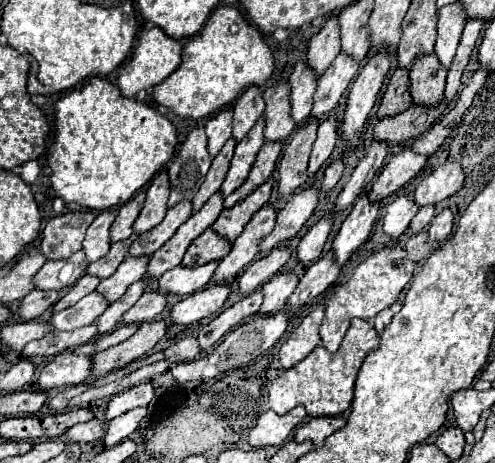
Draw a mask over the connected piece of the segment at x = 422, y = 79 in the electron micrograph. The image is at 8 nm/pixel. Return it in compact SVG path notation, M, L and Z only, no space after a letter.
M426 53L416 57L410 71L410 93L414 103L436 105L444 97L448 69L440 65L436 53Z

